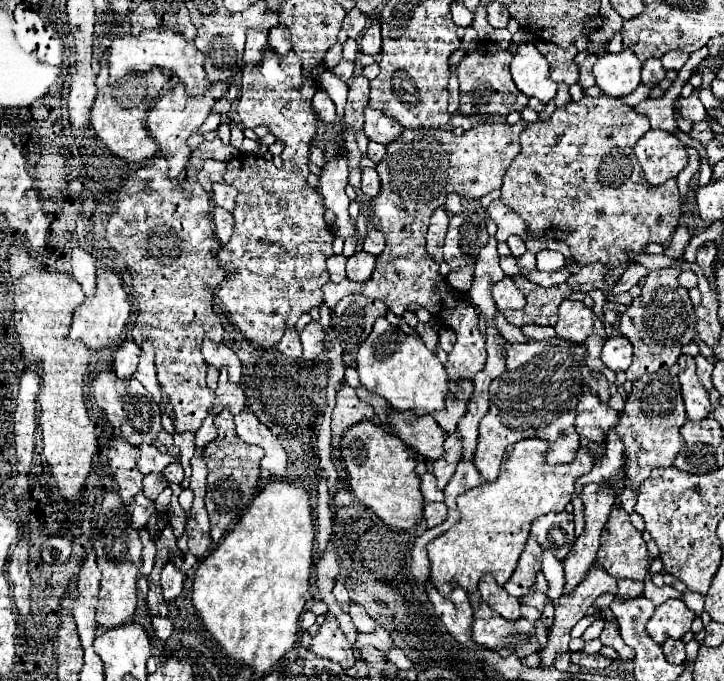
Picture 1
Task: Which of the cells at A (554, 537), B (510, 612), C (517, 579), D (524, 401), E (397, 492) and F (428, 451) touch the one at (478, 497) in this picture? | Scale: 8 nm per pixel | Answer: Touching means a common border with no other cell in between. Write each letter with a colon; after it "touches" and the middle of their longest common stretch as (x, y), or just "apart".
A: touches (542, 515)
B: touches (492, 578)
C: touches (518, 559)
D: touches (544, 455)
E: apart
F: apart

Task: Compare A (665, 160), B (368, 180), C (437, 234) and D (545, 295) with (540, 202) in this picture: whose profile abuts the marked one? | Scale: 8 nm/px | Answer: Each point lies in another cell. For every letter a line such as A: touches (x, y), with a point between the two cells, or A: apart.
A: touches (641, 166)
B: apart
C: apart
D: apart

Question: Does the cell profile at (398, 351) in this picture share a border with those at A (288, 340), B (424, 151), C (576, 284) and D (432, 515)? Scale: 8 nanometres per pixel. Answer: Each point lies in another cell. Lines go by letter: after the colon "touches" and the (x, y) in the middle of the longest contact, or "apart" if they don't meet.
A: apart
B: touches (445, 371)
C: apart
D: apart

